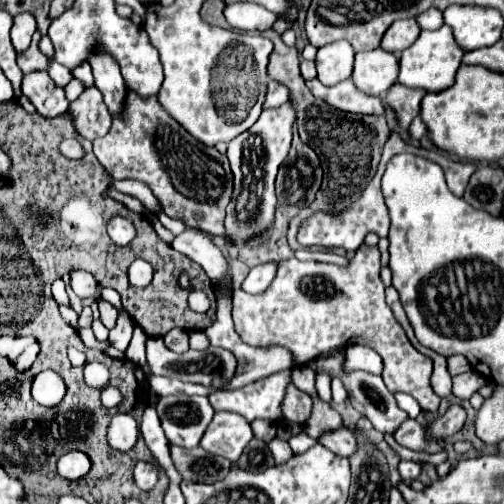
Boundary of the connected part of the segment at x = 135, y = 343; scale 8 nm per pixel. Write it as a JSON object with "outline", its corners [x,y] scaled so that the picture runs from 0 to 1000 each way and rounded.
{"outline":[[[270,649],[266,669],[258,677],[258,688],[250,696],[250,712],[270,720],[270,724],[286,724],[290,720],[290,688],[286,688],[286,681],[290,681],[290,661],[278,649]]]}

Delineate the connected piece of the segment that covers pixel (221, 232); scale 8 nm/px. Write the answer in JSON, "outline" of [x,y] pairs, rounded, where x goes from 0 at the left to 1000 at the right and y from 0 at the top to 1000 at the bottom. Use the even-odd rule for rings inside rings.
{"outline":[[[254,181],[254,196],[246,196],[246,220],[238,220],[238,228],[226,228],[214,268],[187,280],[187,308],[226,355],[270,355],[290,363],[302,375],[306,391],[321,403],[325,423],[333,431],[357,435],[373,450],[409,458],[413,466],[448,470],[444,431],[464,359],[452,315],[425,292],[413,292],[385,276],[349,236],[333,228],[333,220],[317,208],[310,188],[302,196],[278,196],[278,188]]]}

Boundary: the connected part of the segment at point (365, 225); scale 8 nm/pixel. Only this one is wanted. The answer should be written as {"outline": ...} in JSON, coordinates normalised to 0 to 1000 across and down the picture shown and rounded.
{"outline":[[[778,264],[770,284],[762,288],[762,304],[758,304],[758,319],[750,327],[750,343],[742,347],[742,355],[734,359],[734,367],[726,371],[726,379],[718,383],[718,391],[687,419],[675,419],[667,427],[659,427],[659,419],[647,419],[647,423],[627,423],[619,427],[615,435],[607,435],[599,446],[595,446],[595,458],[591,458],[591,478],[603,486],[603,490],[619,490],[619,486],[639,486],[639,490],[683,490],[690,502],[698,494],[710,494],[718,482],[722,482],[722,470],[742,458],[742,462],[770,462],[774,454],[774,427],[770,427],[770,411],[762,403],[762,391],[758,391],[758,379],[754,379],[754,351],[766,335],[766,323],[786,308],[786,304],[802,304],[802,300],[813,300],[813,304],[825,304],[829,296],[821,296],[817,288],[810,288],[790,264]]]}

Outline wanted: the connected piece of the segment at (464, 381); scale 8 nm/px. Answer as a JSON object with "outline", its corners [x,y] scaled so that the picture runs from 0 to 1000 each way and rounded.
{"outline":[[[929,736],[929,740],[917,740],[917,744],[905,744],[897,752],[901,768],[897,768],[897,784],[905,792],[933,792],[952,768],[960,768],[968,756],[944,740],[944,736]]]}

